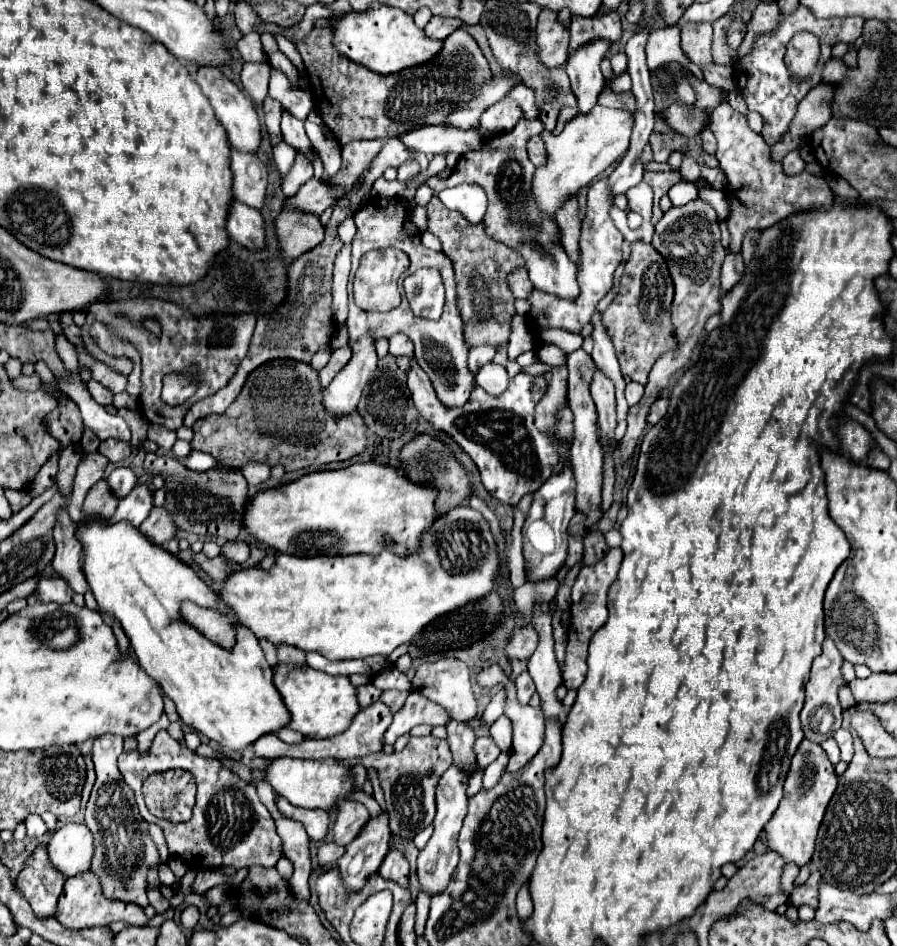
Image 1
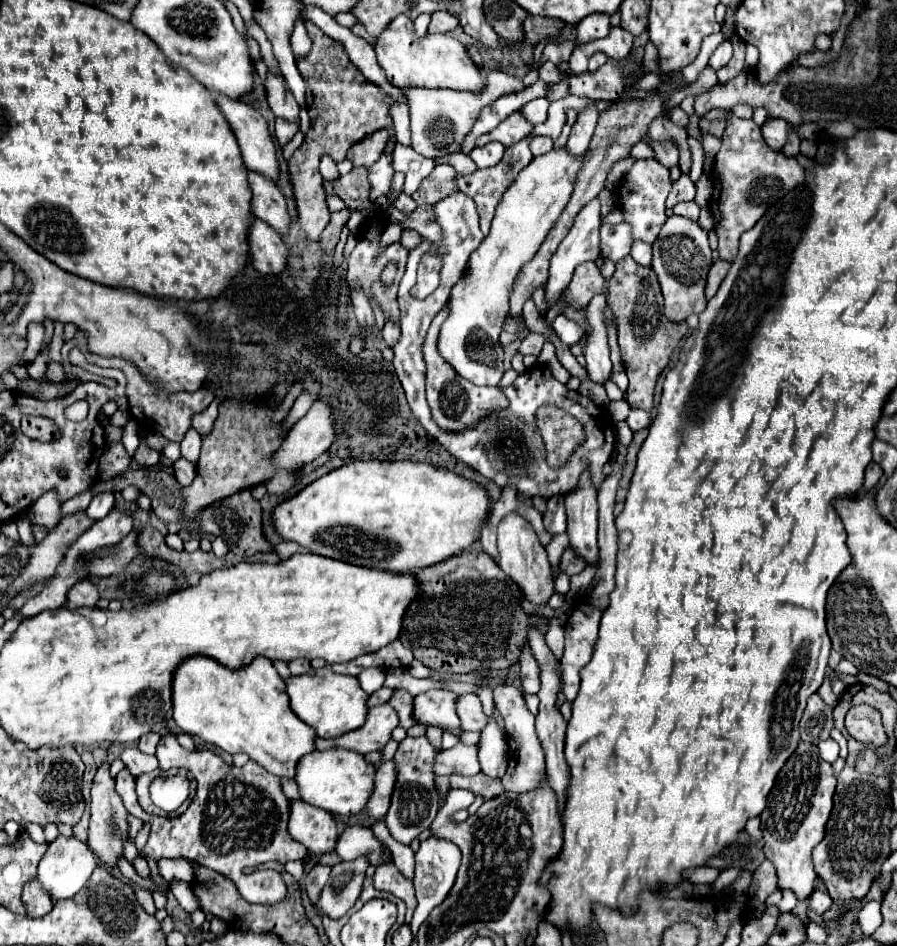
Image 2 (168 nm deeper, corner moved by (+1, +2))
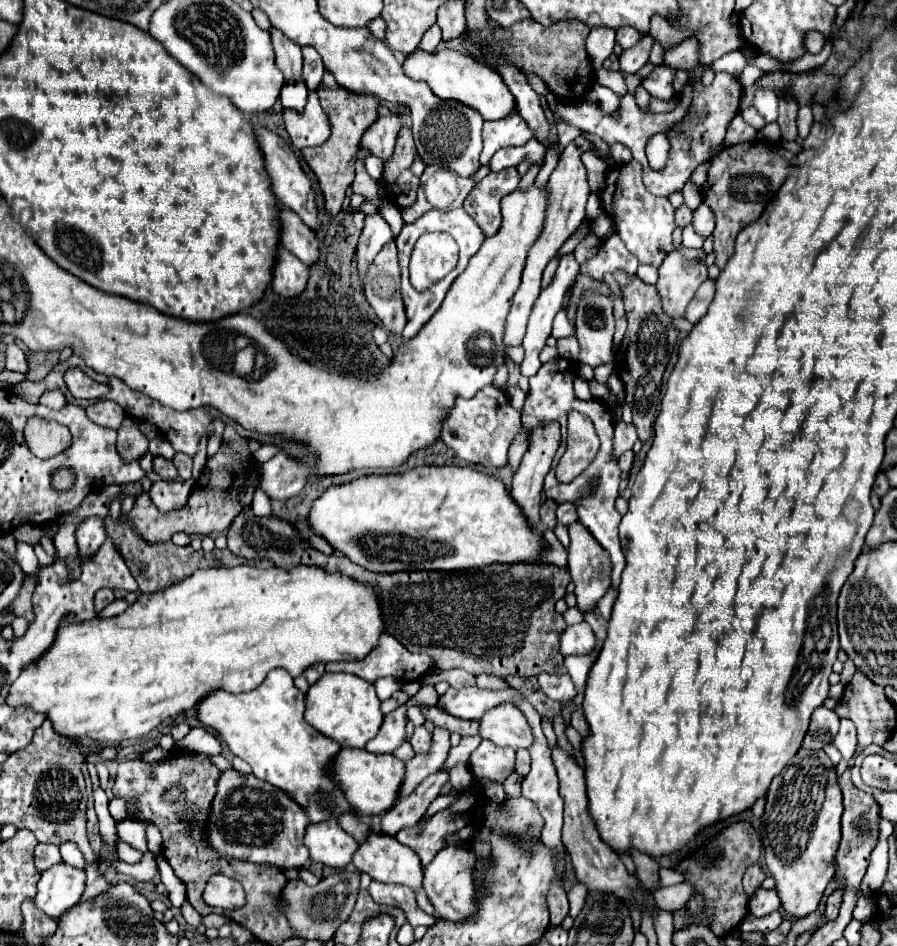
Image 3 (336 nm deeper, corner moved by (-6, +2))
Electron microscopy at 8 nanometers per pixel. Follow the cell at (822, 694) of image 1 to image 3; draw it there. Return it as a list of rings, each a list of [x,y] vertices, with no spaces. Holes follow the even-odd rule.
[[[824,705],[818,707],[814,713],[812,713],[812,721],[810,721],[810,729],[804,737],[804,743],[802,747],[804,749],[824,749],[828,743],[834,741],[836,733],[838,733],[838,715],[830,709],[826,709]]]

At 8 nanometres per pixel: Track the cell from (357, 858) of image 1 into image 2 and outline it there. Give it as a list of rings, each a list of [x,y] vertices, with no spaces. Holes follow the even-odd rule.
[[[359,857],[355,861],[341,861],[333,865],[329,881],[317,905],[319,913],[329,915],[331,919],[343,917],[355,905],[361,893],[367,867],[369,867],[367,857]]]

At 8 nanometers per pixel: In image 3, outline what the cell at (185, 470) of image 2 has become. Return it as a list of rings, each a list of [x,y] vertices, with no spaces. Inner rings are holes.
[[[156,479],[148,491],[150,501],[160,509],[160,511],[174,511],[186,505],[192,489],[194,489],[196,481],[188,479],[188,481],[164,481],[164,479]]]

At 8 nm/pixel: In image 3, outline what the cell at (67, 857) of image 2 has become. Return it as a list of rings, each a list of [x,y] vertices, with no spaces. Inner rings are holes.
[[[66,863],[54,865],[44,871],[38,881],[38,893],[34,905],[52,919],[58,919],[66,909],[74,907],[84,893],[84,871],[78,871]]]

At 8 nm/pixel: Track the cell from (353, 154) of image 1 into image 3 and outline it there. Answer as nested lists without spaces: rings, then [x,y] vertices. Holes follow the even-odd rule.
[[[390,113],[386,117],[378,117],[364,133],[360,145],[368,149],[372,155],[386,161],[394,153],[396,135],[402,127],[402,119],[398,113]]]

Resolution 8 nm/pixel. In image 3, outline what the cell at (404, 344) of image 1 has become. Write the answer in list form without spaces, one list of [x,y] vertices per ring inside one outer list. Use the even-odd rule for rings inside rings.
[[[388,241],[376,255],[376,261],[364,275],[364,291],[370,307],[382,321],[382,327],[400,335],[406,317],[404,303],[400,301],[400,267],[396,257],[396,243]]]

